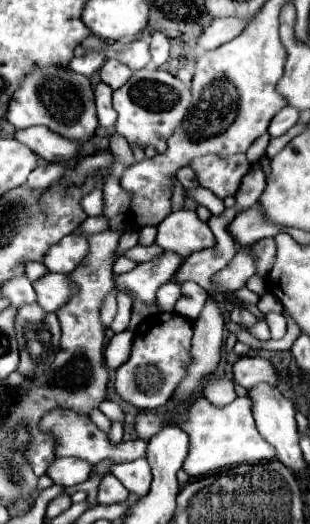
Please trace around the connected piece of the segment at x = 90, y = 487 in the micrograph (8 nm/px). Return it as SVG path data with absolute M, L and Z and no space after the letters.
M94 474L85 482L75 485L72 488L71 487L66 488L65 493L68 494L68 492L71 492L70 489L83 489L84 491L87 492L86 501L89 502L89 508L93 508L93 506L97 505L96 497L100 481L101 481L100 475Z

